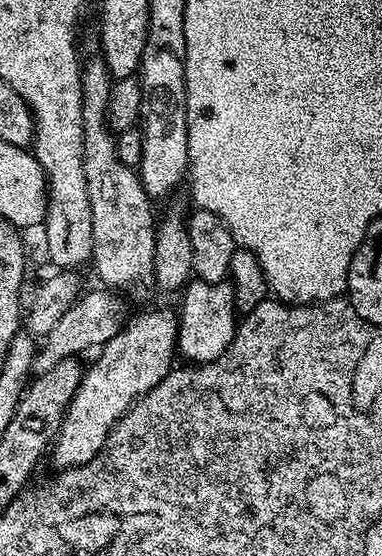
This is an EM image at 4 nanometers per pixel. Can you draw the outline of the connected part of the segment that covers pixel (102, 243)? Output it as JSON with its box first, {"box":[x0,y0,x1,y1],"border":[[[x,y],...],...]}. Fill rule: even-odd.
{"box":[82,56,157,291],"border":[[[95,56],[91,63],[82,67],[83,75],[83,163],[85,180],[89,188],[89,208],[93,208],[93,253],[91,262],[95,274],[104,287],[112,291],[127,290],[130,286],[139,286],[142,282],[151,282],[155,270],[155,231],[157,218],[151,215],[152,199],[147,197],[139,175],[118,159],[115,147],[116,135],[107,122],[107,105],[113,79],[102,57]]]}

